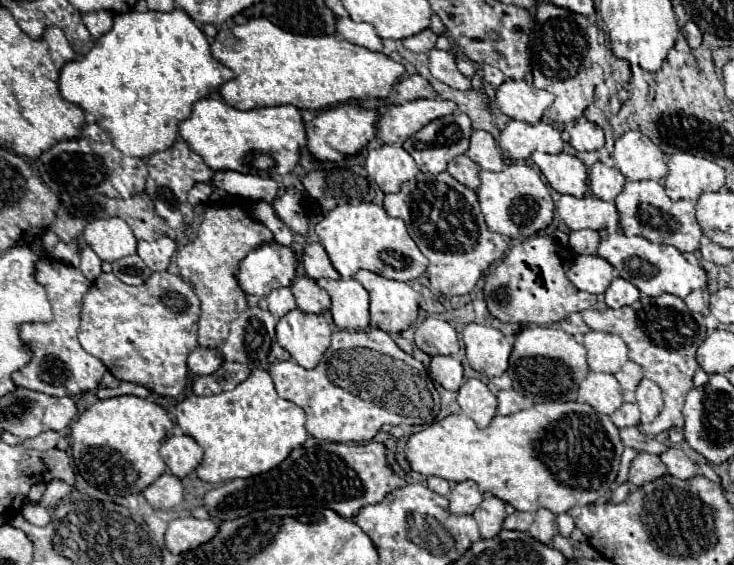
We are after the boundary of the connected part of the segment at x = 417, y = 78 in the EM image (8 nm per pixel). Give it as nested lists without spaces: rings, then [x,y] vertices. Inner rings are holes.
[[[420,74],[406,76],[396,84],[396,92],[404,100],[418,100],[418,98],[438,98],[436,90],[424,80]]]

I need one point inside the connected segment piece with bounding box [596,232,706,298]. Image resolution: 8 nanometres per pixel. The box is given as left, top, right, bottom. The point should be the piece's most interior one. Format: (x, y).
(654, 269)

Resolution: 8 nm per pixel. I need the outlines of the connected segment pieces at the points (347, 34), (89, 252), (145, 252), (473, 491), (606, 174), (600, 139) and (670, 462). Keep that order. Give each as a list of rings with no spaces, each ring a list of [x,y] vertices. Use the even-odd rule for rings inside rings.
[[[336,18],[336,34],[352,44],[364,46],[374,52],[382,52],[382,40],[374,32],[374,26],[364,22],[354,22],[350,18]]]
[[[84,246],[80,254],[82,254],[82,264],[80,264],[82,274],[84,274],[90,282],[96,280],[96,278],[100,276],[100,272],[102,272],[102,268],[100,268],[102,260],[96,256],[96,252],[94,252],[90,246]]]
[[[162,236],[154,242],[138,241],[137,254],[144,260],[144,264],[158,272],[158,270],[166,270],[170,266],[170,260],[174,256],[176,250],[176,242],[168,236]]]
[[[470,480],[454,484],[446,498],[450,502],[452,514],[460,514],[460,516],[462,514],[472,514],[476,510],[476,506],[482,502],[482,494],[480,494],[478,486]]]
[[[596,162],[590,168],[588,178],[590,178],[590,188],[592,188],[594,196],[600,200],[608,200],[608,202],[612,202],[626,184],[626,178],[616,168],[604,166],[602,162]]]
[[[578,120],[572,126],[568,126],[570,134],[570,144],[578,152],[592,152],[604,146],[604,132],[596,124],[588,120]]]
[[[670,446],[666,452],[662,452],[662,454],[660,454],[660,460],[666,464],[668,472],[670,472],[672,476],[680,478],[680,480],[688,480],[688,478],[692,478],[692,476],[698,474],[698,470],[696,470],[696,466],[690,462],[690,458],[688,458],[682,450],[678,450],[678,448],[674,448],[674,446]]]

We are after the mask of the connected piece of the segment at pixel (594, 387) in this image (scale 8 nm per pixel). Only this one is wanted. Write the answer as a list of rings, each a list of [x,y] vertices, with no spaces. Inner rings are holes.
[[[588,372],[578,390],[578,402],[590,404],[598,414],[612,414],[622,406],[622,390],[612,374]]]

